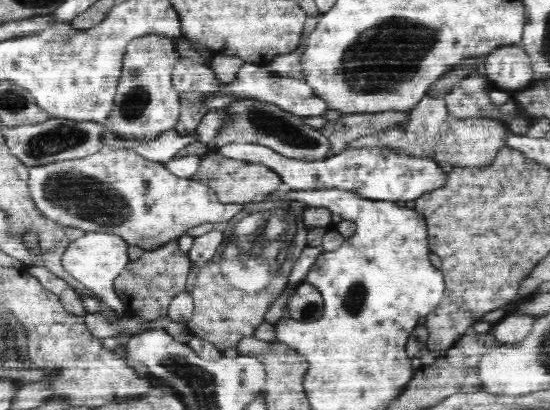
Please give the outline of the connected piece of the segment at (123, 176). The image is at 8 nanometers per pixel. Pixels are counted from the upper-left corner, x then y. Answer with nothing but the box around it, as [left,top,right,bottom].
[28,145,244,251]

